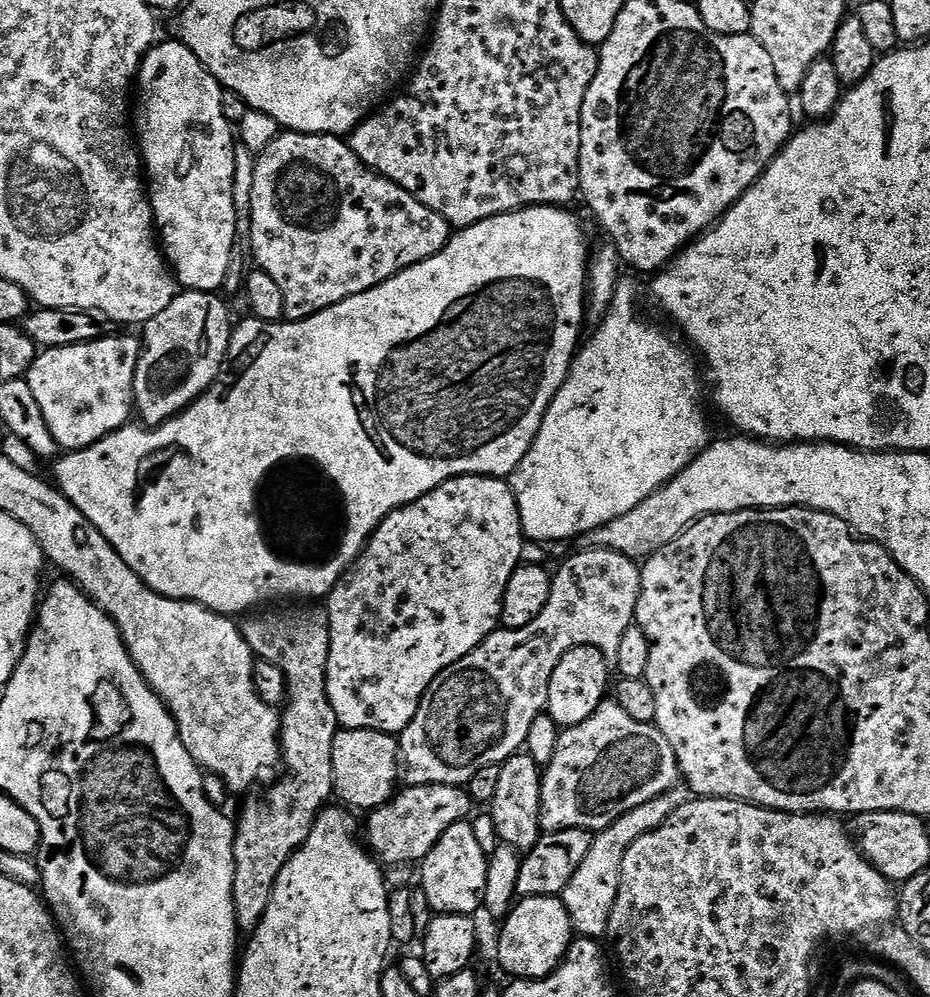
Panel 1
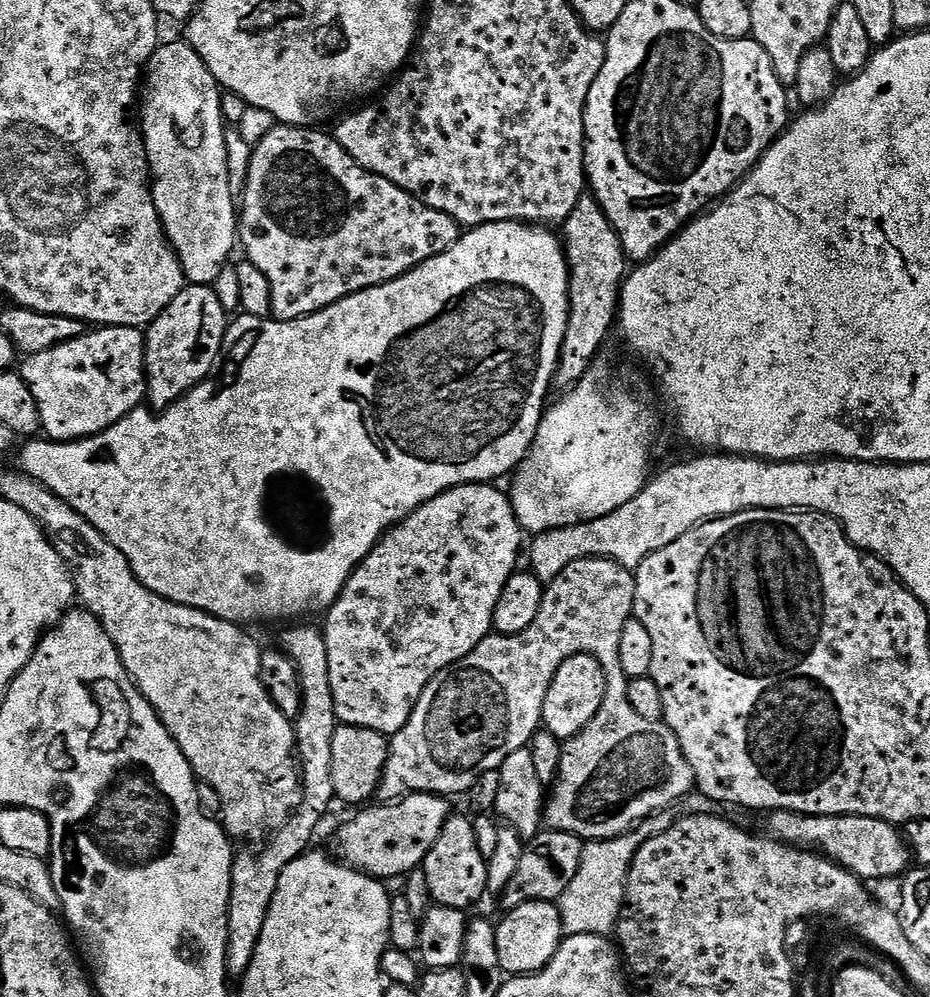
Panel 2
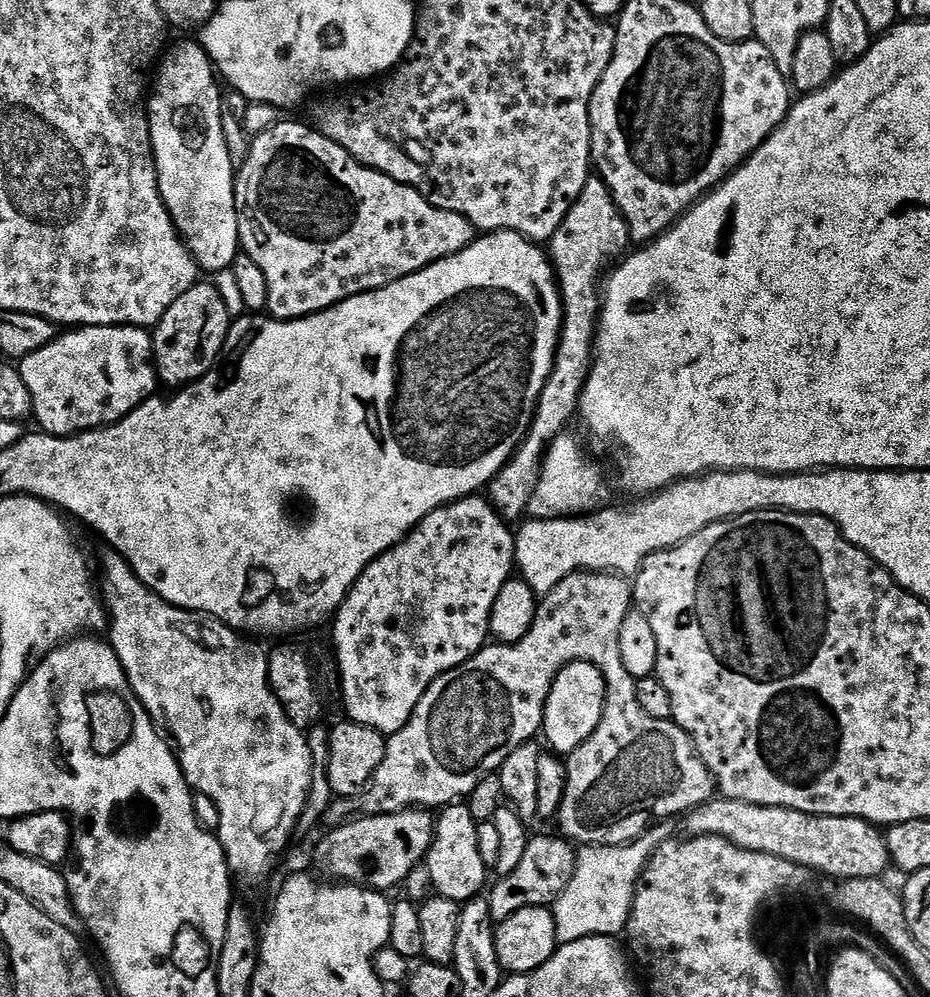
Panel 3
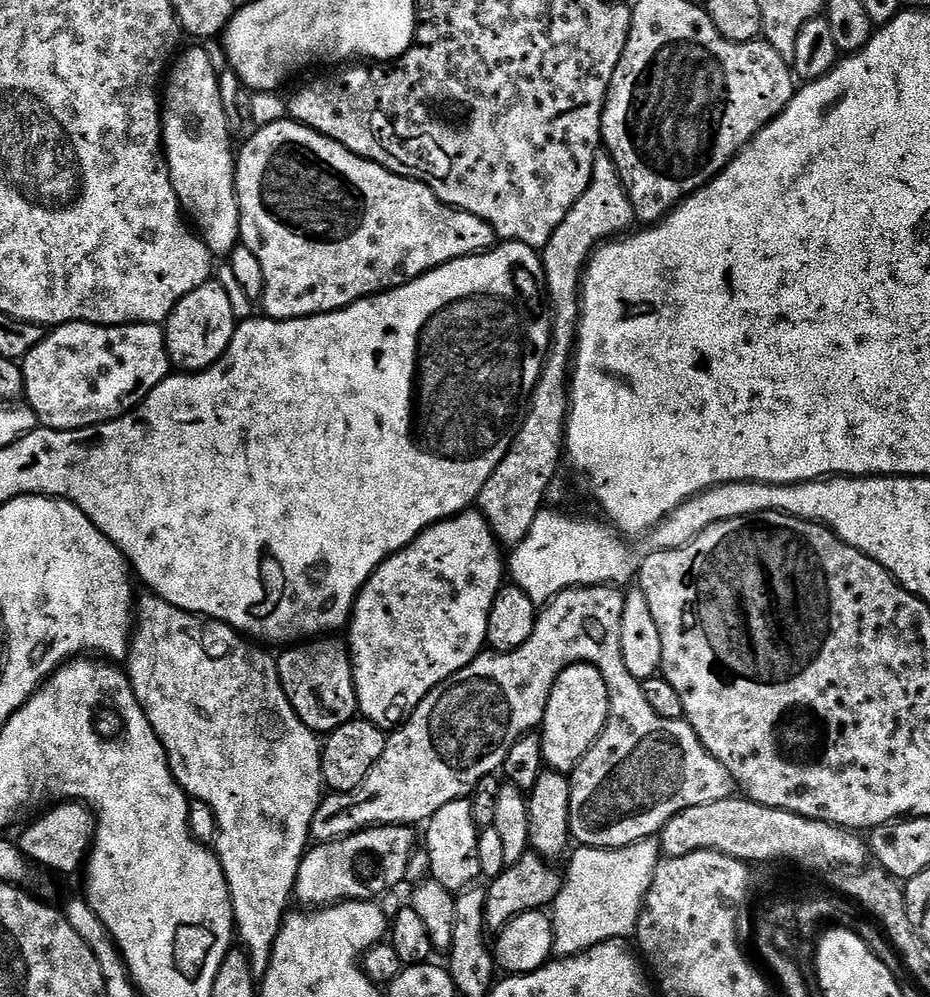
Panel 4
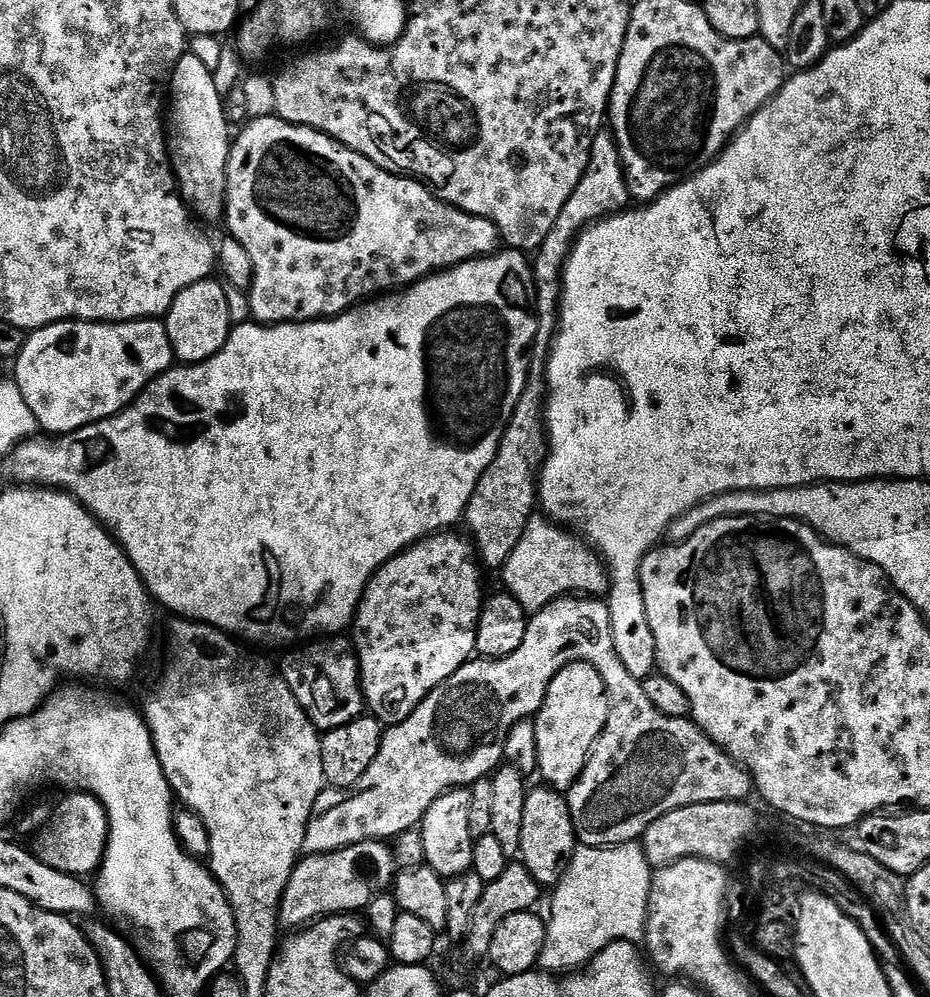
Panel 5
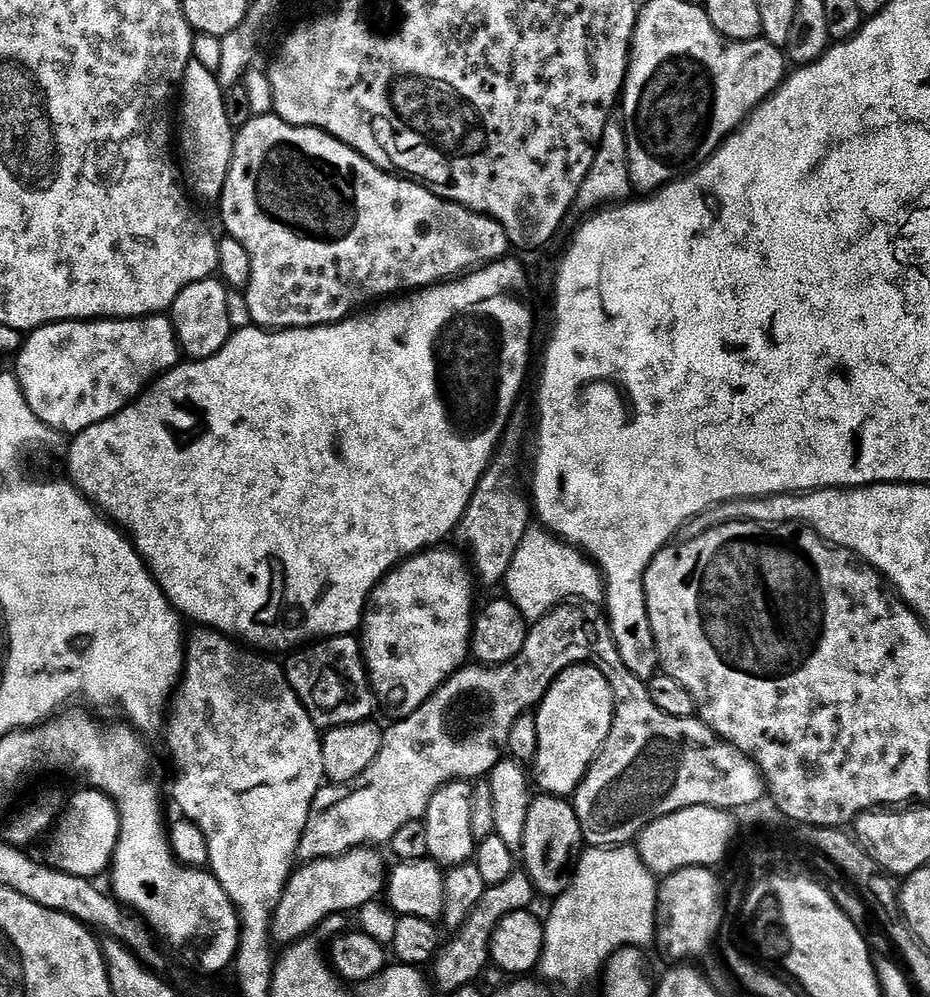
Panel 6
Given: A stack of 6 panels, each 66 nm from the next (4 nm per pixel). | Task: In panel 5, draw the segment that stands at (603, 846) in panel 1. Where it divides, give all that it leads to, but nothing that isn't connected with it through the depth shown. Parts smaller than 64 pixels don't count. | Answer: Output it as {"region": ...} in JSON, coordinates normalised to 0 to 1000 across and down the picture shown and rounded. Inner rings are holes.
{"region":[[[687,846],[652,851],[620,850],[609,877],[595,894],[598,896],[594,899],[594,920],[588,920],[587,923],[589,940],[585,942],[580,970],[590,977],[606,977],[612,973],[629,970],[647,952],[660,945],[687,944],[697,929],[697,906],[702,878],[703,872],[697,866],[692,852]]]}

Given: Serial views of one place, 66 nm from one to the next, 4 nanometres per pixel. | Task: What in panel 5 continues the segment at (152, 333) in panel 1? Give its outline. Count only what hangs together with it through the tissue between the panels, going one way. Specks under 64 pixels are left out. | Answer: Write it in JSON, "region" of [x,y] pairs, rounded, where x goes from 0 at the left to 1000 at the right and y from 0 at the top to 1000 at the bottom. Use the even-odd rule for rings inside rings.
{"region":[[[225,279],[209,287],[200,287],[183,307],[178,318],[181,338],[185,344],[185,356],[195,366],[222,363],[239,347],[252,328],[247,319],[247,307],[243,307],[243,291],[235,280]]]}

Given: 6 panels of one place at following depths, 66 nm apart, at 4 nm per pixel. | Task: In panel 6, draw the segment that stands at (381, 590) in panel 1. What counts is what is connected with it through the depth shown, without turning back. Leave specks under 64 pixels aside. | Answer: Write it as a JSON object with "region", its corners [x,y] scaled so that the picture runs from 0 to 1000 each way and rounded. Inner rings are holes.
{"region":[[[477,548],[448,554],[430,563],[396,597],[396,609],[391,611],[389,623],[391,665],[396,668],[396,680],[400,683],[405,703],[412,709],[414,706],[423,714],[423,719],[433,720],[453,710],[478,682],[500,669],[502,662],[499,661],[504,661],[510,625],[510,584],[500,561],[494,553],[490,554],[481,554]]]}

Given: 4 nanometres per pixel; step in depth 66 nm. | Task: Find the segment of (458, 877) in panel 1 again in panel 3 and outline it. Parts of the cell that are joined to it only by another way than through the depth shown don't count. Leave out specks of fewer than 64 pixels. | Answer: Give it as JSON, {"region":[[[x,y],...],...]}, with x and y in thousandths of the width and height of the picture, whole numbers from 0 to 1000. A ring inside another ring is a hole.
{"region":[[[499,804],[483,805],[472,814],[467,822],[465,848],[458,860],[468,898],[496,905],[509,903],[522,894],[520,882],[527,875],[526,868],[518,865],[518,857],[514,857],[514,825]]]}

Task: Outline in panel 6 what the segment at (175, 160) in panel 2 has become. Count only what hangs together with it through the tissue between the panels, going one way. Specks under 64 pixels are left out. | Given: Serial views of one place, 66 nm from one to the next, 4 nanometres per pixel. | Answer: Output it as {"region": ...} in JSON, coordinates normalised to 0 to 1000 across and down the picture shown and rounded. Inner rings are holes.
{"region":[[[208,58],[200,66],[196,91],[191,96],[191,152],[204,185],[206,180],[209,193],[211,188],[213,196],[228,203],[237,200],[254,145],[252,127],[243,114],[241,95],[242,89],[238,88],[233,73],[227,67],[224,69],[215,58]]]}

